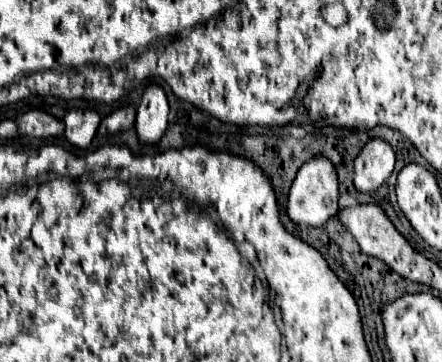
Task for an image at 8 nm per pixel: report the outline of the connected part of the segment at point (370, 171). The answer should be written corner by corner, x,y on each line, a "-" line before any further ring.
370,139
356,157
354,185
358,191
376,191
384,185
394,169
394,149
388,141

